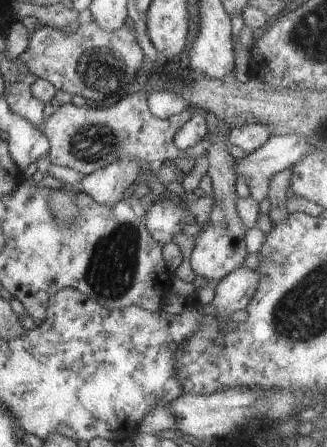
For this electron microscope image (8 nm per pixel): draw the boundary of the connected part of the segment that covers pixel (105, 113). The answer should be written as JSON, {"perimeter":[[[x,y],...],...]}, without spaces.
{"perimeter":[[[137,91],[122,94],[120,100],[109,107],[89,107],[86,104],[76,106],[72,103],[65,103],[59,107],[49,118],[44,120],[42,133],[48,138],[50,148],[47,152],[50,162],[53,165],[67,167],[82,175],[90,175],[92,172],[110,165],[112,162],[123,158],[134,158],[141,164],[150,162],[173,161],[175,158],[197,158],[206,154],[208,148],[212,146],[209,134],[197,144],[187,150],[177,148],[174,143],[176,132],[193,116],[191,109],[182,110],[179,114],[166,119],[157,118],[148,107],[148,96],[145,91]]]}

